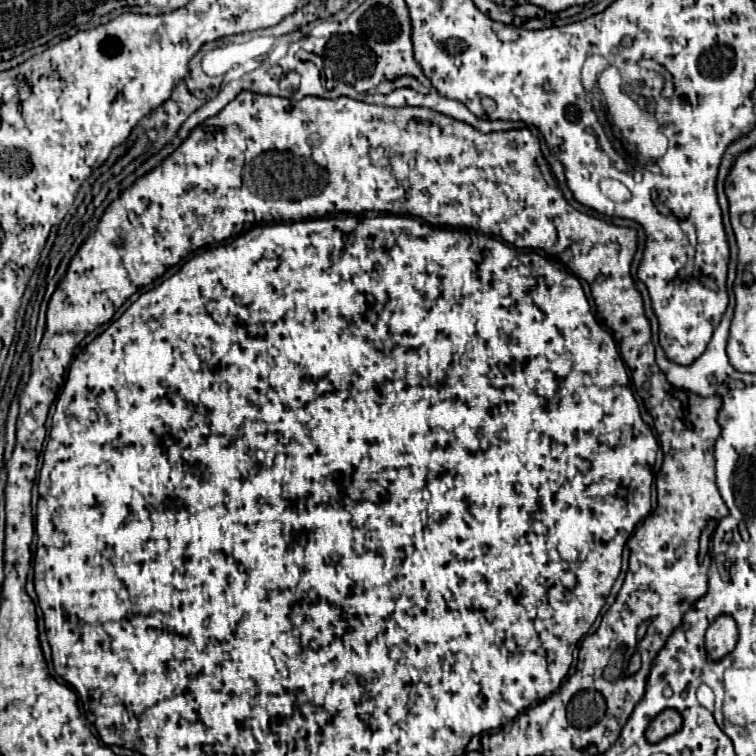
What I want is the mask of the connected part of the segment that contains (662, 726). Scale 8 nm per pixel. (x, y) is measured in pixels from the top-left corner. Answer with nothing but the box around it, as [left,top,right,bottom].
[646,709,682,743]

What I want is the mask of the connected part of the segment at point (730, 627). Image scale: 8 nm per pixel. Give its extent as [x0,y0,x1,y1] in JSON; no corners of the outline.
[706,615,738,661]

